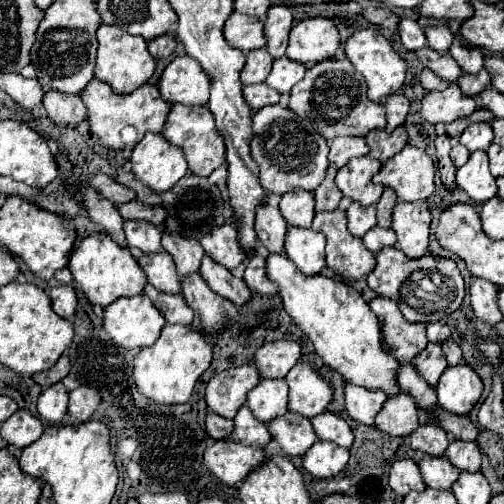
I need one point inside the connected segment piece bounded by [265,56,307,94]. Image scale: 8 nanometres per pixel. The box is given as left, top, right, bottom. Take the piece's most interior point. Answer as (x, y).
(286, 73)

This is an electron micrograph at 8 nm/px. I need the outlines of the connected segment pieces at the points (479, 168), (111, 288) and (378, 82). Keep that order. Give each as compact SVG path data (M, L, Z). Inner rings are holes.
M477 150L471 154L465 166L457 170L457 186L465 190L475 202L485 202L497 194L497 184L489 172L489 158L485 152Z
M91 234L85 240L77 242L69 258L69 270L75 282L81 284L81 290L89 298L89 302L103 308L121 296L143 294L143 288L147 284L145 272L141 270L129 248L117 246L117 242L113 242L109 234Z
M367 28L367 30L359 30L355 32L347 44L345 44L345 54L347 58L351 60L351 64L363 74L365 82L367 82L367 94L369 94L369 100L373 102L381 102L383 98L395 94L401 90L403 82L405 82L405 74L407 74L407 64L405 60L393 50L391 42L381 36L377 30L373 28Z

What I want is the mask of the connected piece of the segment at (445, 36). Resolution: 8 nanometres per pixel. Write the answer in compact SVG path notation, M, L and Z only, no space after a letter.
M437 24L437 26L427 26L425 28L425 36L427 36L427 44L437 50L437 52L447 52L451 42L453 42L453 34L447 28L447 24Z

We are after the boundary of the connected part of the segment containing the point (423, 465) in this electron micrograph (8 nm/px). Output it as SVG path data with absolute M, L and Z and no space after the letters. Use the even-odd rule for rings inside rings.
M425 456L419 462L419 468L425 484L435 490L451 490L451 486L457 482L457 476L461 474L453 464L449 464L449 460L433 456Z

